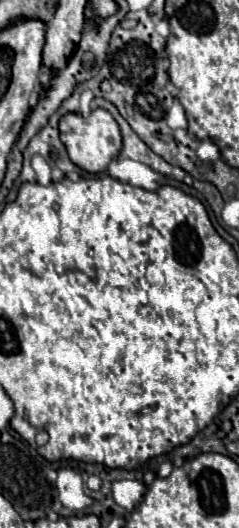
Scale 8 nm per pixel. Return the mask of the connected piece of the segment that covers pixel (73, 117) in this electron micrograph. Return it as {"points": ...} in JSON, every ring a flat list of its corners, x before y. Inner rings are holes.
{"points":[[96,108,92,110,92,114,88,118,84,118,82,114,74,114,74,112,68,112,60,118,60,124,58,124,58,130,60,130,60,140,62,144,66,146,68,150,68,156,70,160,80,166,82,170,90,172,90,174,98,174,98,172,104,172,110,164,112,158,118,156,120,148,122,148,122,136,120,136,120,128,116,124,116,120,112,118,112,114,104,108]]}

